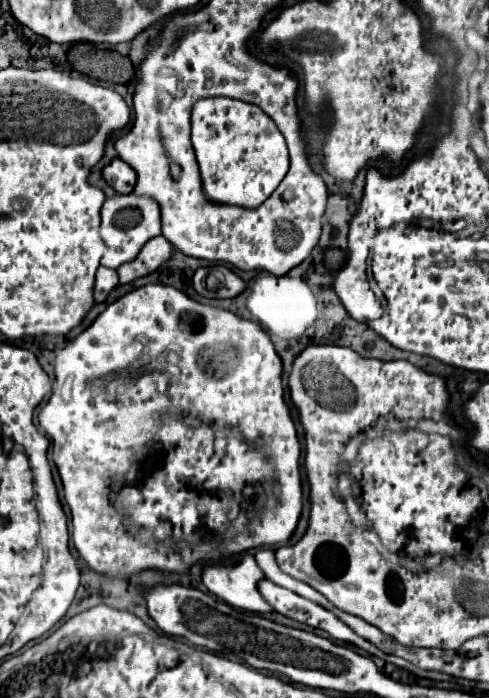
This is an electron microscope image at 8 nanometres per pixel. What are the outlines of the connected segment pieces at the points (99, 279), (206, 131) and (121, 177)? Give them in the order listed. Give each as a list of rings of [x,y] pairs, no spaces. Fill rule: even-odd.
[[[100,266],[98,272],[96,272],[96,284],[94,284],[94,300],[96,302],[104,302],[108,292],[118,284],[118,274],[116,270],[110,270],[110,268],[104,268]]]
[[[204,98],[192,108],[192,144],[202,168],[204,192],[212,202],[260,206],[288,172],[284,136],[258,106],[234,98]]]
[[[114,158],[108,166],[104,166],[102,178],[118,194],[130,194],[134,188],[134,182],[136,182],[136,172],[128,164],[124,164],[120,158]]]

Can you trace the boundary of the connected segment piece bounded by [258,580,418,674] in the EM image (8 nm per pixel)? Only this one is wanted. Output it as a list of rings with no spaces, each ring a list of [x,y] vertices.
[[[260,580],[260,584],[258,584],[258,592],[264,596],[264,600],[272,606],[272,610],[274,610],[274,612],[284,614],[284,616],[288,616],[288,618],[292,618],[292,620],[298,620],[298,622],[302,622],[302,624],[308,624],[308,626],[312,626],[312,628],[324,630],[324,632],[328,632],[334,640],[354,644],[356,648],[362,648],[362,650],[366,650],[368,654],[378,656],[378,658],[386,660],[386,662],[390,662],[390,664],[394,664],[394,666],[398,666],[398,668],[404,668],[404,670],[412,672],[412,674],[416,674],[416,672],[418,672],[418,668],[416,668],[416,666],[412,666],[410,662],[406,662],[406,660],[402,660],[402,658],[396,658],[396,656],[392,656],[392,654],[384,654],[384,652],[382,652],[382,650],[378,650],[374,644],[366,642],[366,640],[364,640],[364,638],[360,638],[360,636],[356,636],[356,634],[354,634],[354,632],[352,632],[346,624],[342,624],[336,616],[332,616],[332,612],[324,610],[322,606],[318,606],[318,604],[314,604],[314,602],[310,602],[310,600],[306,600],[306,598],[302,598],[302,596],[298,596],[298,594],[290,592],[290,590],[286,590],[286,588],[280,588],[280,586],[272,584],[270,580]]]

